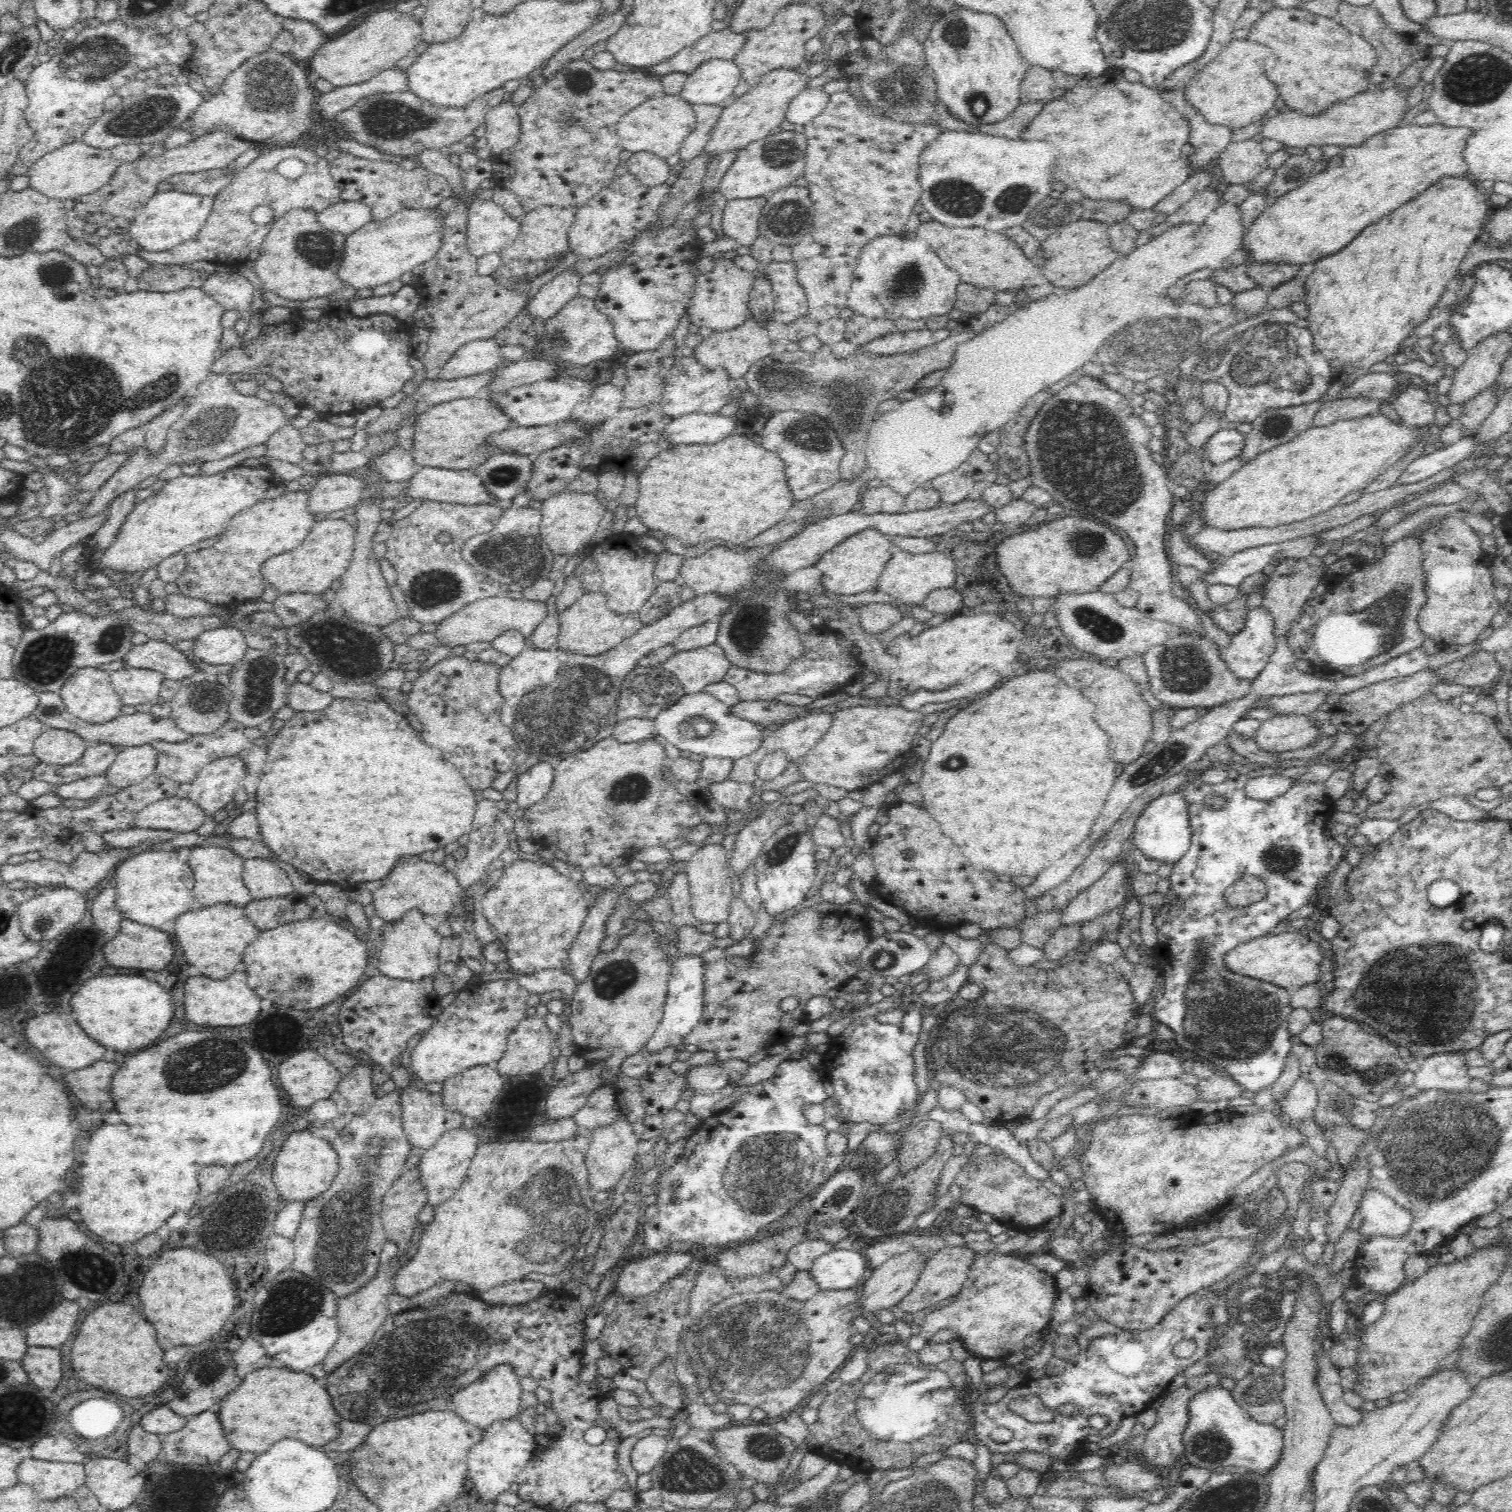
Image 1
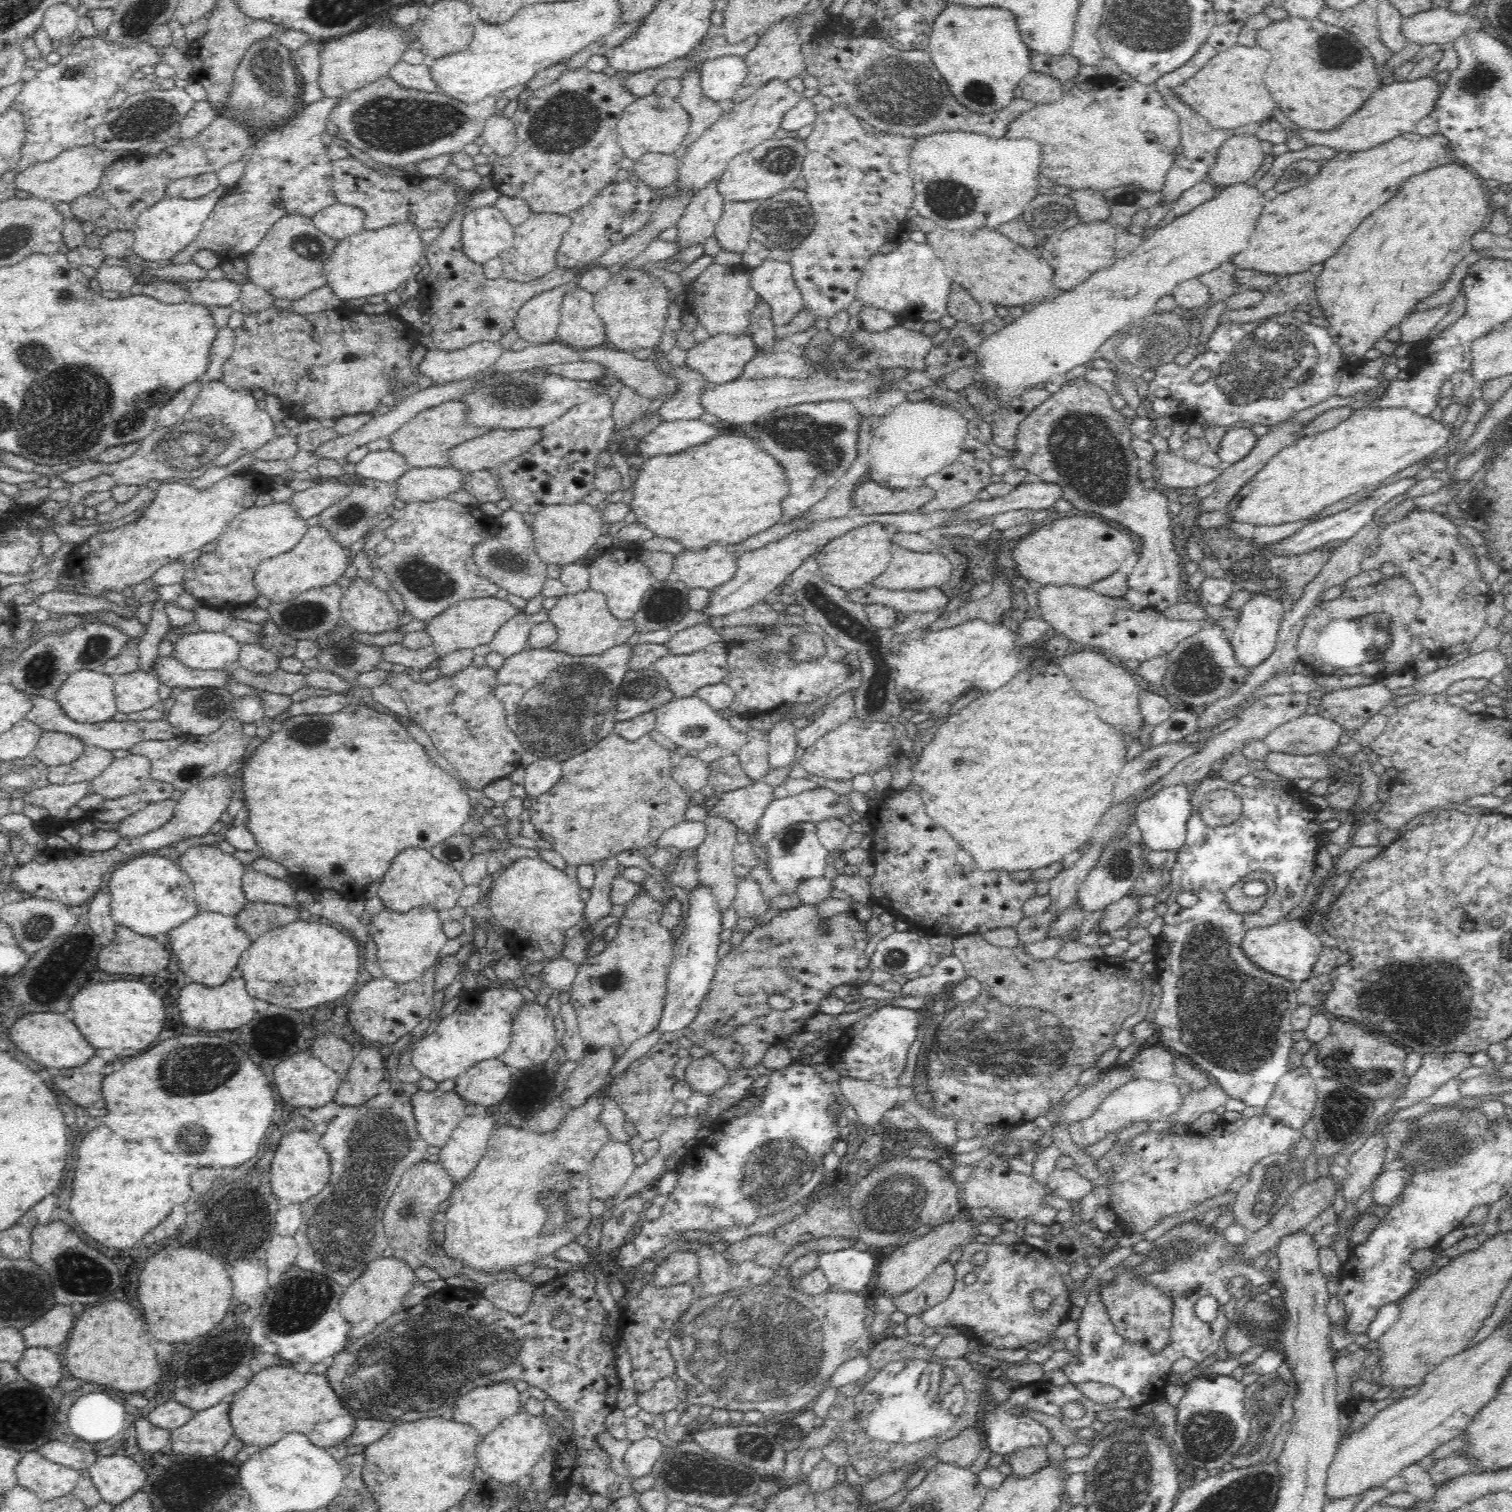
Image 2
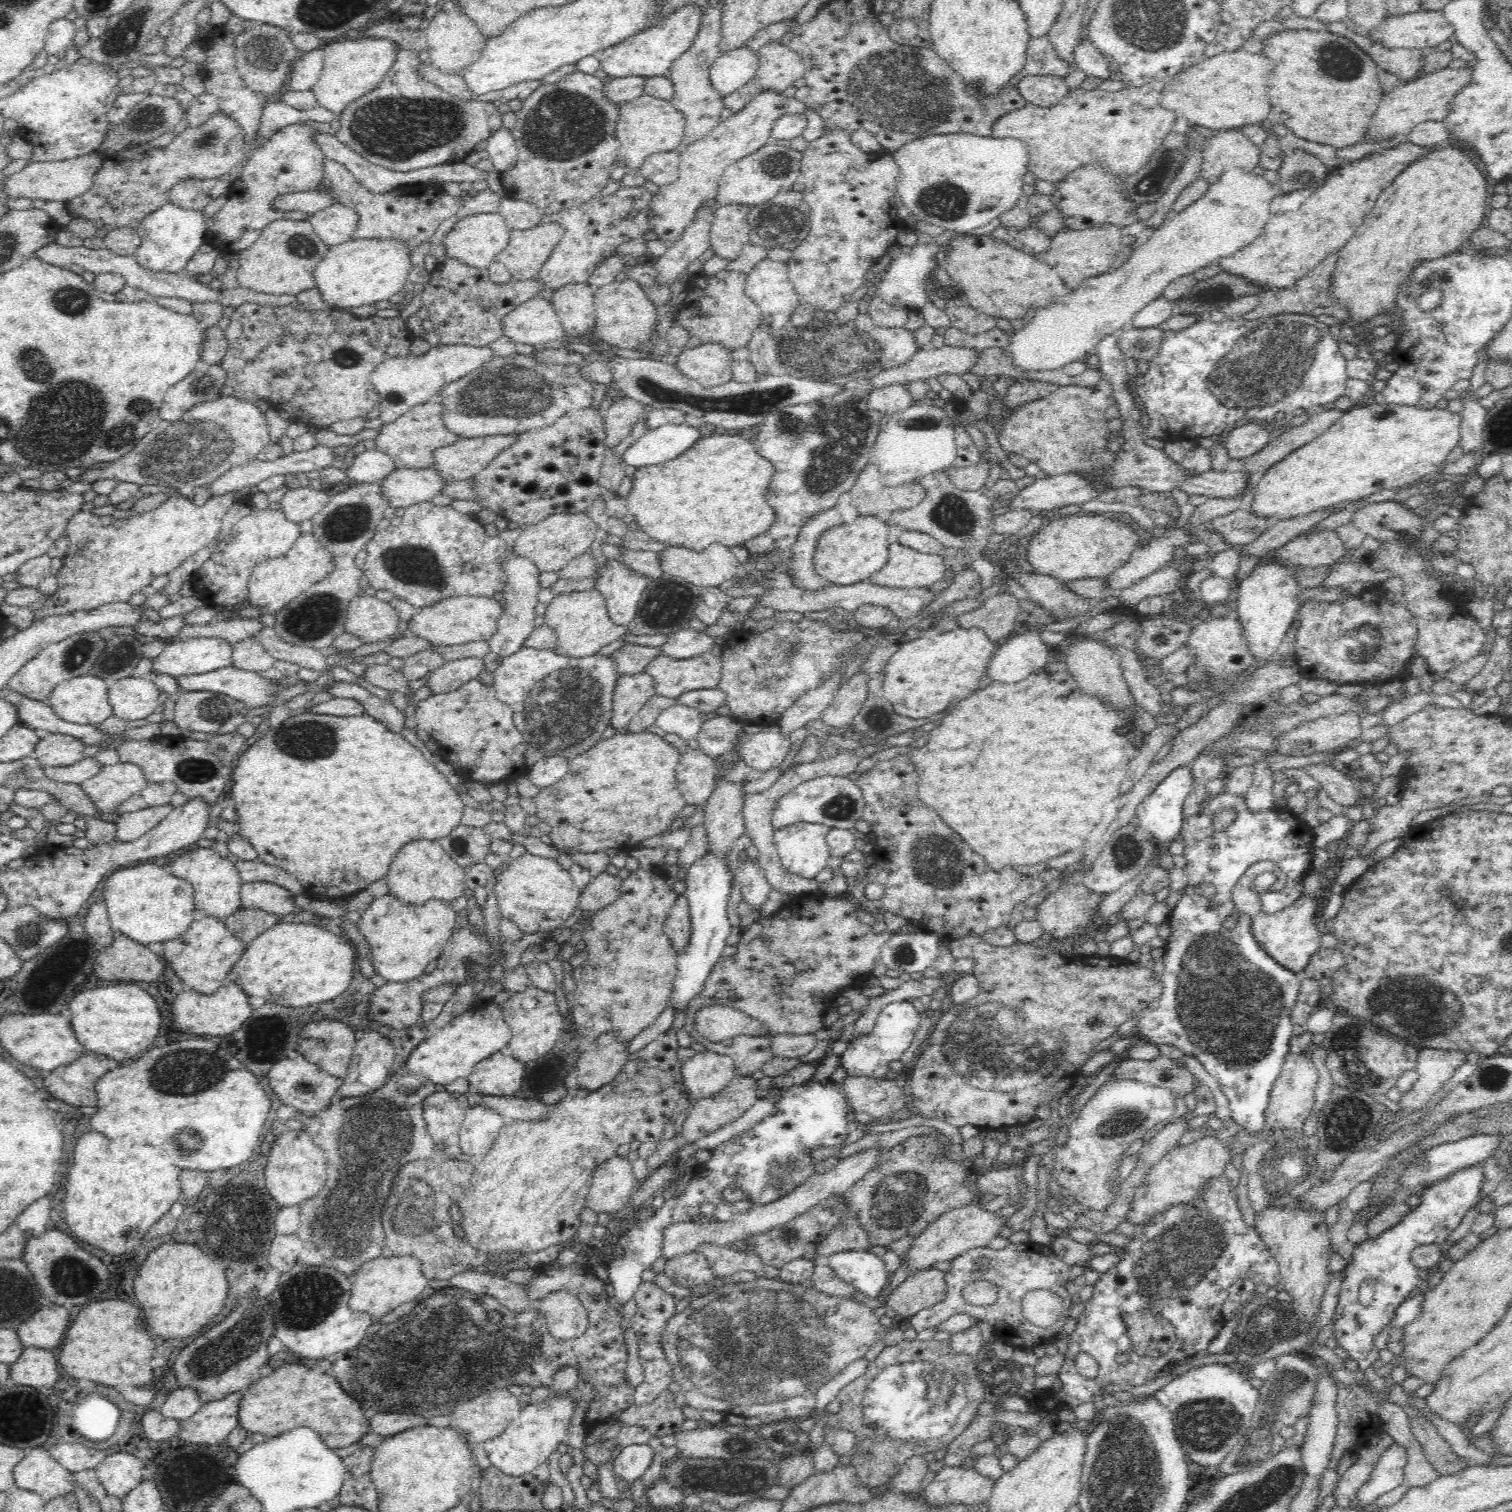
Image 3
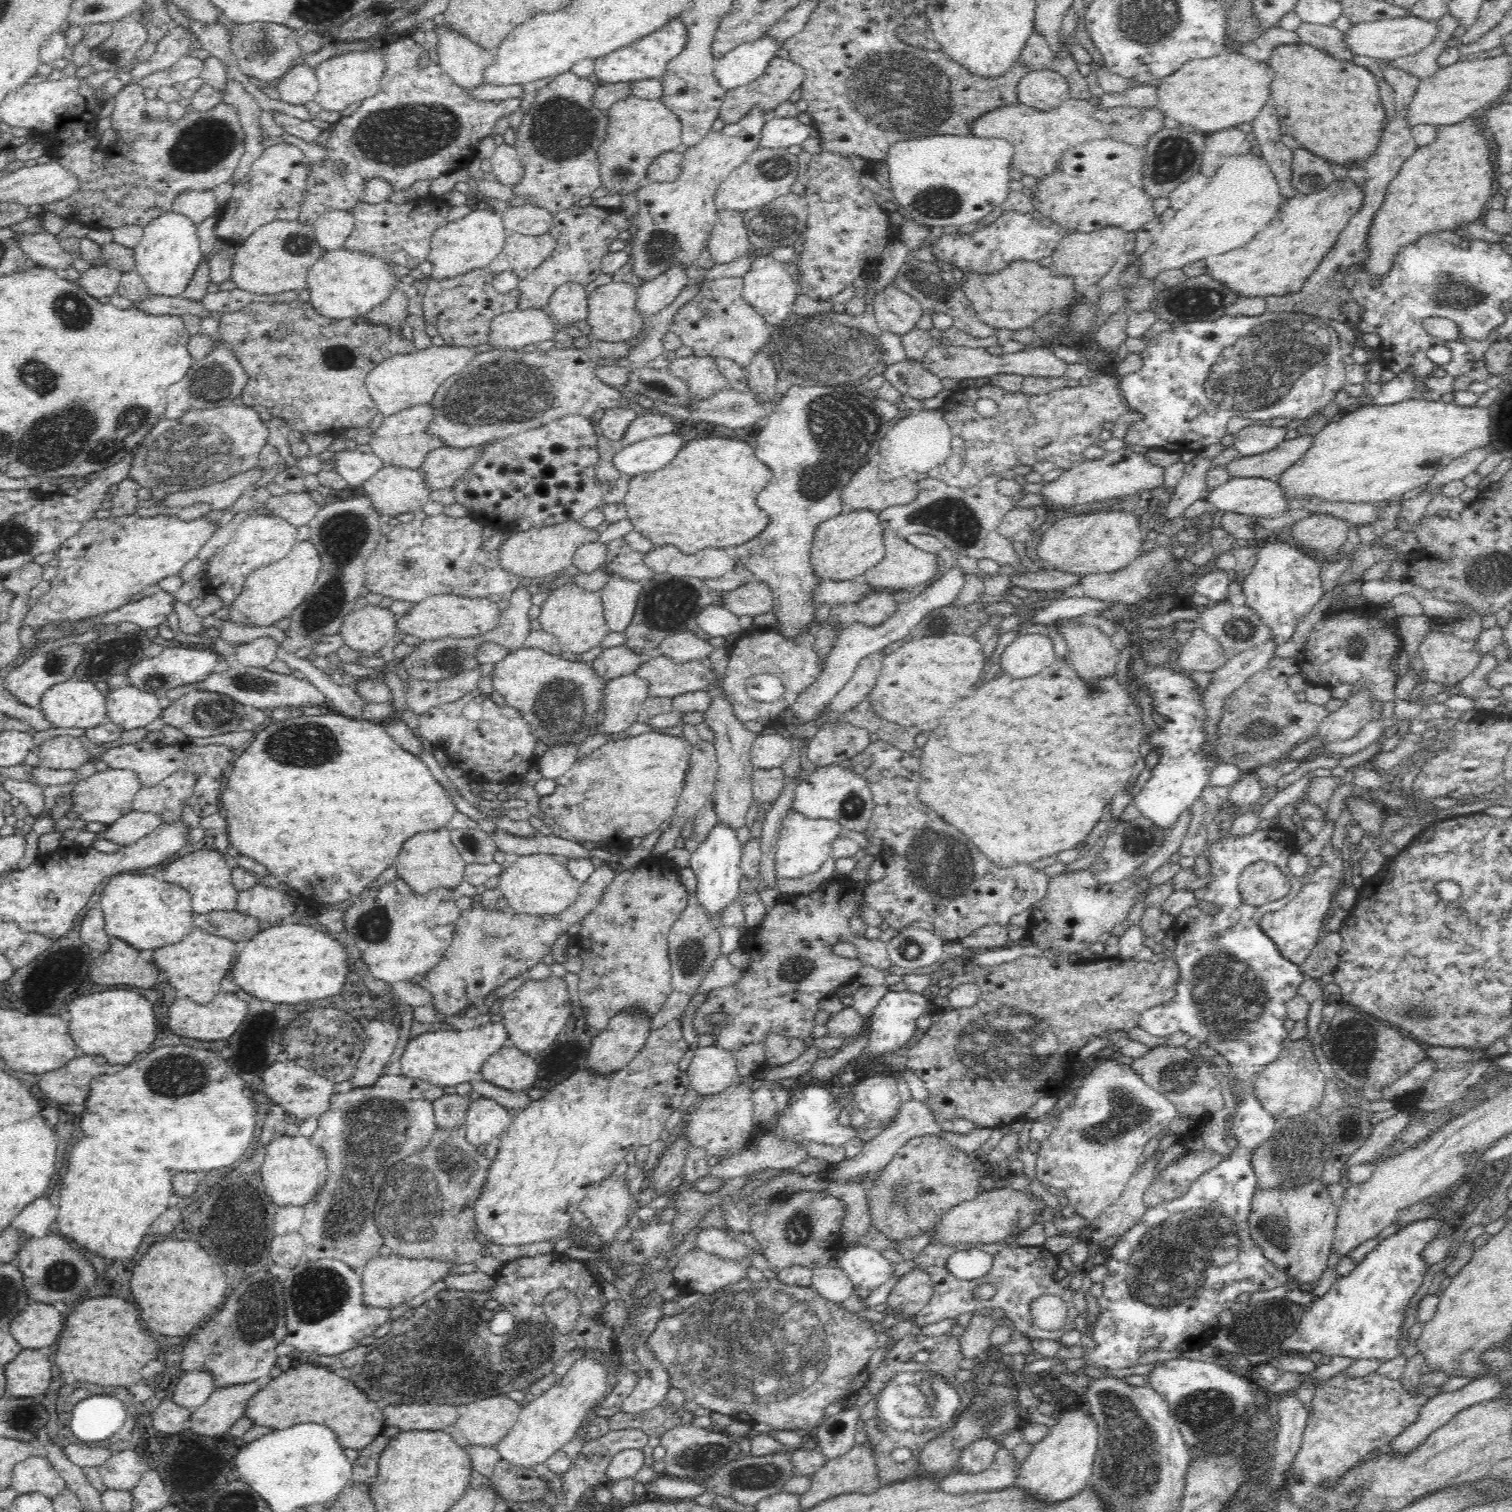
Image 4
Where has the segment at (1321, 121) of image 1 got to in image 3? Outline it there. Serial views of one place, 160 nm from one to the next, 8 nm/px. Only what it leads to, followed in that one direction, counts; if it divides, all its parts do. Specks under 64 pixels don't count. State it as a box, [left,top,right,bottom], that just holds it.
[1366,64,1472,140]

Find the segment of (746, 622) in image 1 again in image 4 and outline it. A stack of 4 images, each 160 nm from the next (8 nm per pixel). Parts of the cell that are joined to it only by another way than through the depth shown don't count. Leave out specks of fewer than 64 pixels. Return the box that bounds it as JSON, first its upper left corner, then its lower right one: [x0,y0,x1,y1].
[644,546,737,580]

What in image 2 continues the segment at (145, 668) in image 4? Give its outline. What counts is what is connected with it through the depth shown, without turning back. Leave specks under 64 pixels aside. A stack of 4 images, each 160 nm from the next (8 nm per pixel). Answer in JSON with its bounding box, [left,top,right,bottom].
[172,631,241,670]

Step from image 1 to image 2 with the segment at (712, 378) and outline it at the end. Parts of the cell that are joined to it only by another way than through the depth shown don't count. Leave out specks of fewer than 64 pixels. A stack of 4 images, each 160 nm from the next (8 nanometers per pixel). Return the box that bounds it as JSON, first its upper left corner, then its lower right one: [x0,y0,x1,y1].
[657,365,713,422]

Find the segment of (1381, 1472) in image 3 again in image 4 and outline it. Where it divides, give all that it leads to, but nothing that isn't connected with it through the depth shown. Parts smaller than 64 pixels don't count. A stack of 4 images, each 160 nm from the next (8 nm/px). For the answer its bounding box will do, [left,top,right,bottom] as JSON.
[1388,1377,1505,1456]

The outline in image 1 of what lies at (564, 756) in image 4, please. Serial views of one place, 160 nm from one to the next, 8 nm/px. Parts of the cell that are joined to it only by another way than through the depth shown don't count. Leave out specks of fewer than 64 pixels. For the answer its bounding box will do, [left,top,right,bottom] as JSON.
[515,761,554,809]

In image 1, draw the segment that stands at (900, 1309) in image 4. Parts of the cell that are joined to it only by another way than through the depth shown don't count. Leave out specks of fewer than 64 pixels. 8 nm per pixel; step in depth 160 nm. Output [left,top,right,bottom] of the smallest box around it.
[898,1244,978,1316]

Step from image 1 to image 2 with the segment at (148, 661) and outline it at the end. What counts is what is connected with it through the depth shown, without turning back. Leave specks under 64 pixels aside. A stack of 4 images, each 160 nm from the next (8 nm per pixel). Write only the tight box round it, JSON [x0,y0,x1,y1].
[154,655,230,688]

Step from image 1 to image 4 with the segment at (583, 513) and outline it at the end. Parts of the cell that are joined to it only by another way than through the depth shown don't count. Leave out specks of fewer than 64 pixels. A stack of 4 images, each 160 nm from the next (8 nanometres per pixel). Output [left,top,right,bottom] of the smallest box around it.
[500,521,599,578]

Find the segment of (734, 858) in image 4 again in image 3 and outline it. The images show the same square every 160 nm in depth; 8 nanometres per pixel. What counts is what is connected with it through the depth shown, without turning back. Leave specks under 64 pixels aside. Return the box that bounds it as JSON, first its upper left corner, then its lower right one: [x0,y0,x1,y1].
[669,852,733,1013]

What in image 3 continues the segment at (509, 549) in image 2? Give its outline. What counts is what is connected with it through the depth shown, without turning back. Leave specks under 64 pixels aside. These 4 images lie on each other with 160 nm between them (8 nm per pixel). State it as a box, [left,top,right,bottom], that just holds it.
[490,550,540,658]

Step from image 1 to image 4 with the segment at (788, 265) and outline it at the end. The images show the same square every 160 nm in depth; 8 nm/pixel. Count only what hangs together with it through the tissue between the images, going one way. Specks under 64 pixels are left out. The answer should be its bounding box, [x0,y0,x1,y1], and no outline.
[743,254,800,326]

